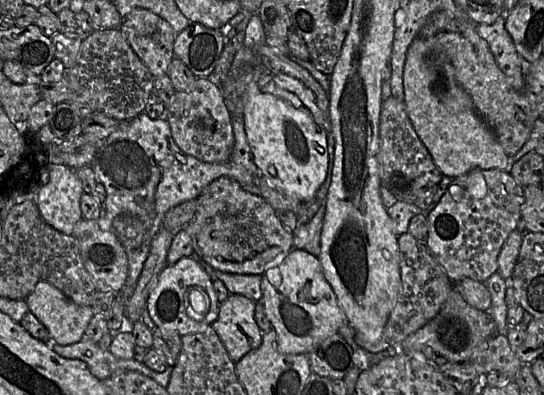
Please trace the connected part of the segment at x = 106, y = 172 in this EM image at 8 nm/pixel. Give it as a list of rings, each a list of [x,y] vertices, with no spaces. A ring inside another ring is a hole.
[[[141,113],[128,121],[121,121],[118,129],[98,144],[98,149],[90,166],[95,172],[97,181],[105,187],[106,199],[103,203],[103,215],[97,222],[104,230],[114,230],[122,240],[128,260],[128,276],[125,286],[135,289],[148,257],[153,237],[162,228],[163,219],[168,210],[183,202],[196,200],[211,182],[220,177],[229,177],[236,180],[240,185],[247,185],[253,183],[256,176],[262,175],[252,159],[244,130],[243,116],[232,117],[232,127],[234,147],[230,159],[224,163],[203,162],[184,153],[175,143],[168,121],[151,119],[145,113]],[[124,215],[138,221],[135,227],[129,226],[125,230],[117,227],[115,220]]]

